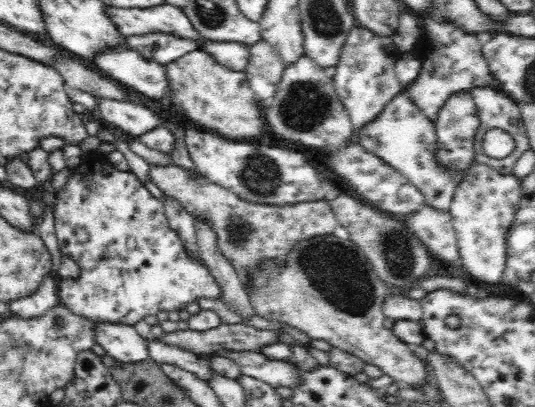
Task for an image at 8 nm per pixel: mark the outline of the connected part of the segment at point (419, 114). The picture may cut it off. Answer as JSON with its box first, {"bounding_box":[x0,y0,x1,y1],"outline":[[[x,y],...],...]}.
{"bounding_box":[355,90,463,211],"outline":[[[406,90],[398,92],[386,104],[380,116],[357,134],[360,134],[360,138],[356,140],[355,137],[355,142],[368,154],[383,160],[384,165],[390,166],[397,175],[401,175],[418,187],[424,193],[428,206],[434,206],[436,210],[442,211],[449,209],[454,187],[460,184],[463,174],[452,176],[440,171],[433,164],[431,158],[432,149],[435,147],[433,120],[422,112],[410,93]]]}

